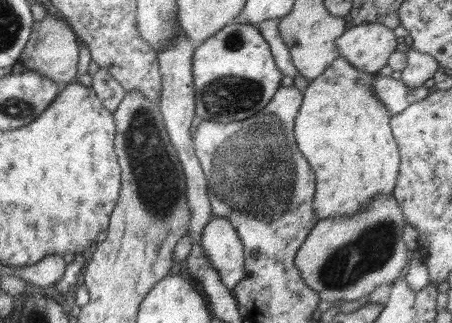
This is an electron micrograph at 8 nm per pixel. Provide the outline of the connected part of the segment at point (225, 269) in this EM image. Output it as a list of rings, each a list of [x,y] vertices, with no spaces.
[[[215,215],[210,218],[200,234],[200,245],[211,266],[220,274],[221,282],[230,291],[247,276],[243,243],[226,218]]]

